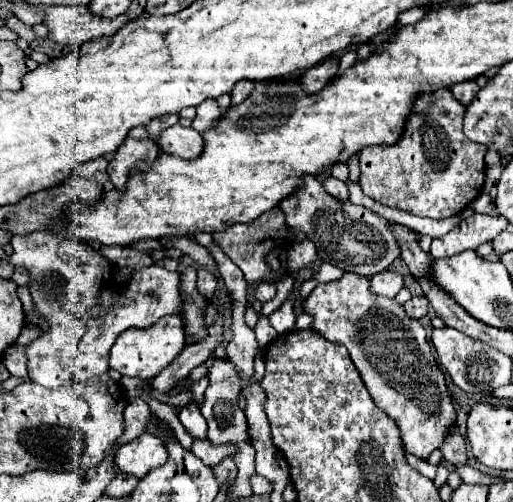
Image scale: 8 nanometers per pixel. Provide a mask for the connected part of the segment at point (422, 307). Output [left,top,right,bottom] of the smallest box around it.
[403,298,429,320]

